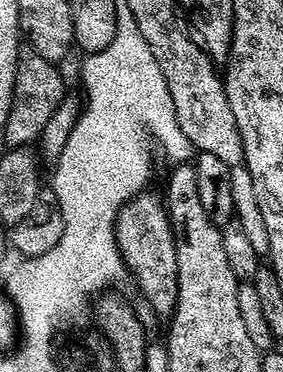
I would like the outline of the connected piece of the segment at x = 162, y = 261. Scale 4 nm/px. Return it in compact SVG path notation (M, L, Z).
M141 192L129 199L116 217L116 247L120 249L120 256L126 270L136 277L148 306L156 314L161 314L164 320L171 319L176 311L178 300L178 256L176 255L176 241L172 235L172 223L168 220L168 212L161 195Z

